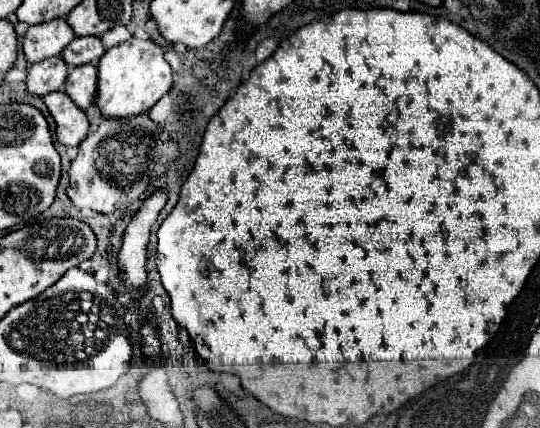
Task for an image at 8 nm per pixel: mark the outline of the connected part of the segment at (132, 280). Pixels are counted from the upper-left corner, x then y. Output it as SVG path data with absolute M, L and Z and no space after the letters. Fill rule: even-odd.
M164 193L152 195L148 201L144 201L144 205L138 209L138 213L132 217L130 225L124 231L118 263L122 267L122 281L126 287L142 289L146 285L144 263L146 263L148 235L164 205L166 205Z

